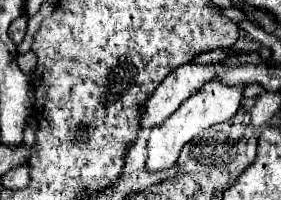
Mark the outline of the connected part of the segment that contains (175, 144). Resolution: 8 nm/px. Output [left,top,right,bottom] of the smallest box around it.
[146,78,244,172]

